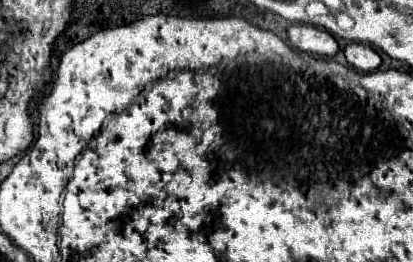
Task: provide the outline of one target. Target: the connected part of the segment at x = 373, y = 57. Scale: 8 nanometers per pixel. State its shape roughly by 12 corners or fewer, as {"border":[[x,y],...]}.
{"border":[[368,44],[344,48],[348,64],[372,72],[380,66],[380,56]]}

